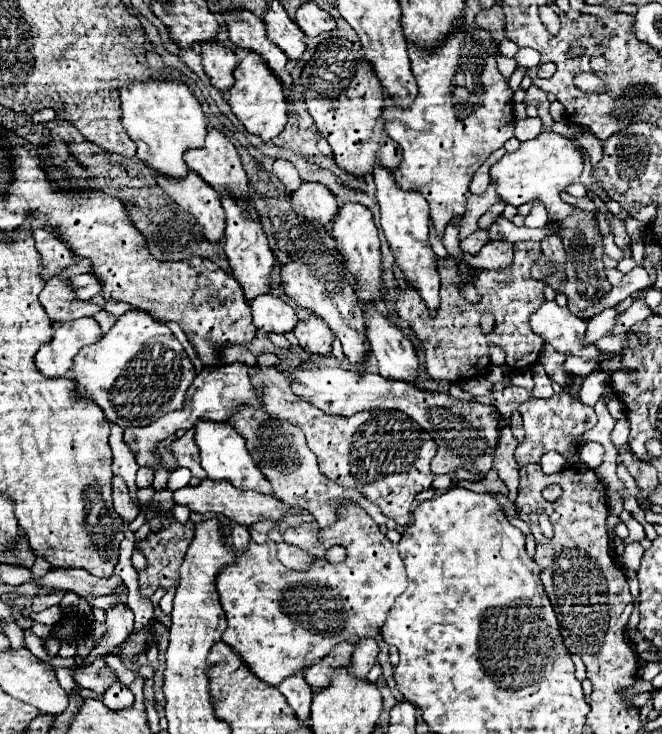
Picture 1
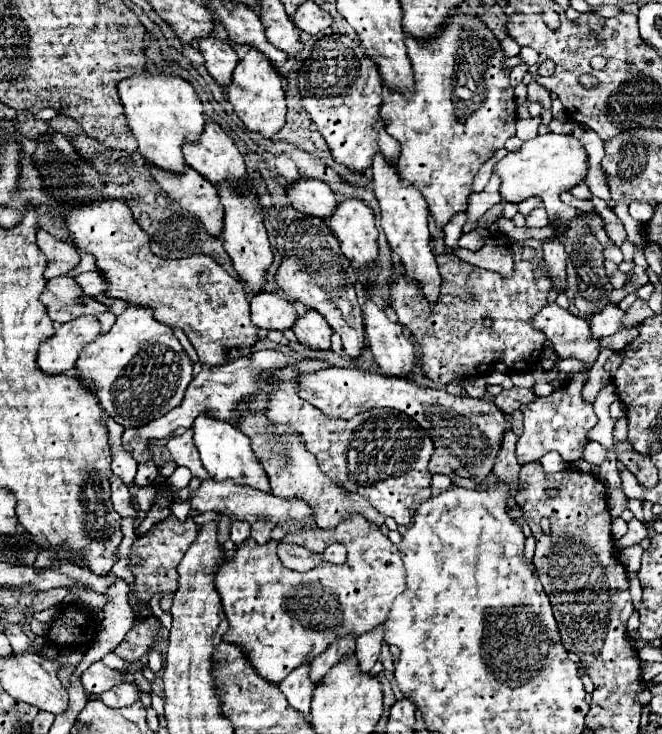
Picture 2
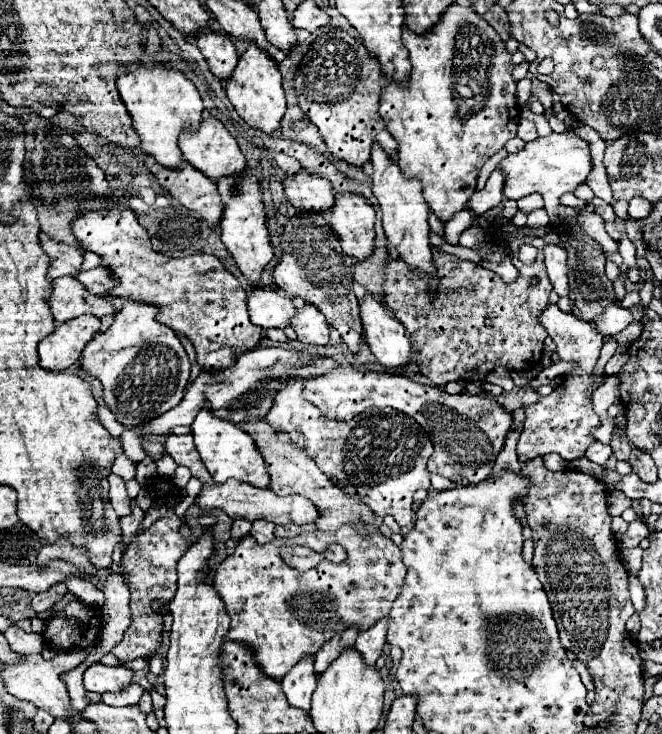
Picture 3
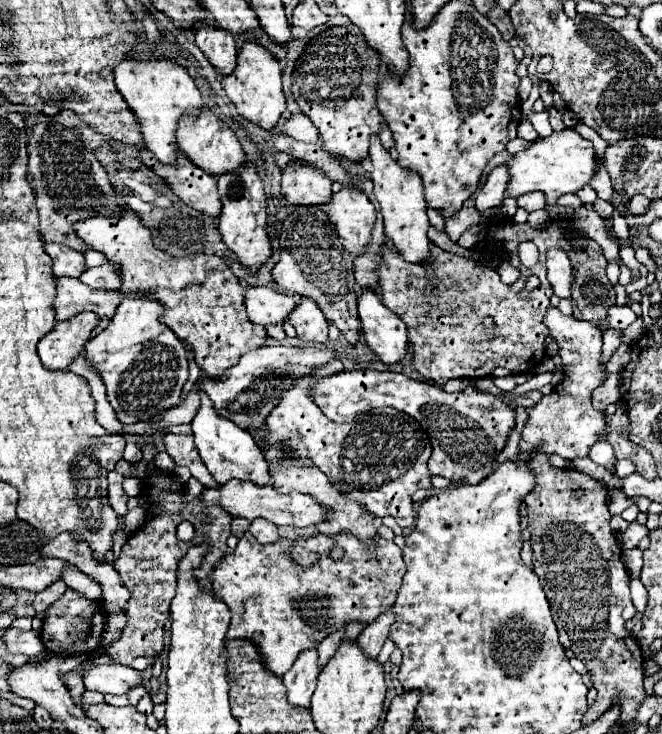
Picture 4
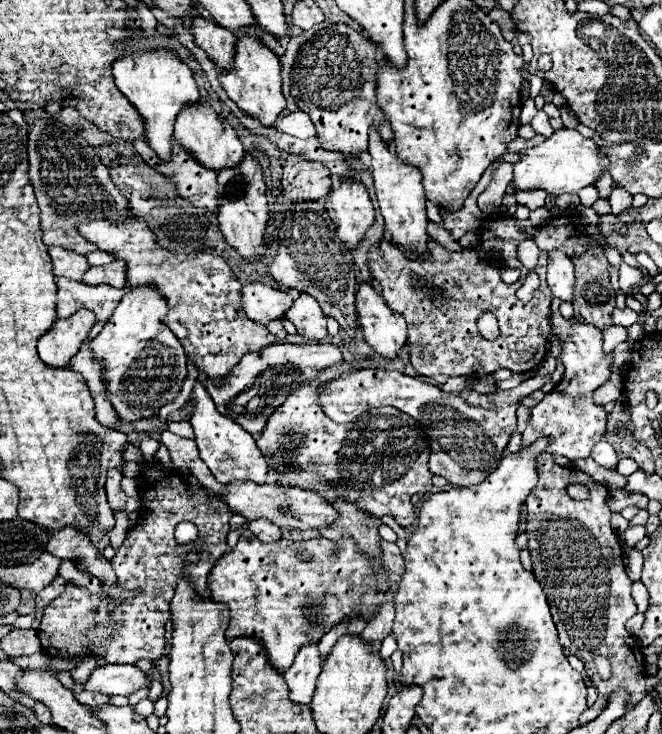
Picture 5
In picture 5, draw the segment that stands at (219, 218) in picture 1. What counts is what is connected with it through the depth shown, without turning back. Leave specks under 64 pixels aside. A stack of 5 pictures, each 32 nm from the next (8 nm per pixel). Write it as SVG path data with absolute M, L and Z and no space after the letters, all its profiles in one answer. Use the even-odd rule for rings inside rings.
M144 138L136 140L134 148L148 166L172 180L180 198L184 198L188 204L196 208L218 212L220 202L216 174L196 164L196 160L192 160L192 156L188 156L188 152L180 148L180 144L176 144L176 148L172 150L172 160L168 164L162 164L162 160L148 148L148 144L144 144Z

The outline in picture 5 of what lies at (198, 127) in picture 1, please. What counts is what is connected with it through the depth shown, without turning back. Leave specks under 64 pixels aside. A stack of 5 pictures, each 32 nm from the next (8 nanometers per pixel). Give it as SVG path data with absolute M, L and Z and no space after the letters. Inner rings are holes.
M150 50L116 60L112 66L112 76L118 90L128 98L128 102L144 120L144 138L148 146L160 156L160 160L168 162L172 158L172 134L178 114L182 112L182 108L200 102L200 92L190 68L168 50Z

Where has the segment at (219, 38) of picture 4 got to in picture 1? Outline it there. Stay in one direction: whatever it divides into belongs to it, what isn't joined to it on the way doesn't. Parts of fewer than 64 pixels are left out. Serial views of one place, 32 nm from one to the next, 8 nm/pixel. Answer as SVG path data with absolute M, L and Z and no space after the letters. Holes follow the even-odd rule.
M220 42L202 44L202 64L214 88L218 88L222 94L230 90L230 86L234 84L232 72L236 66L236 56L230 48L226 48Z

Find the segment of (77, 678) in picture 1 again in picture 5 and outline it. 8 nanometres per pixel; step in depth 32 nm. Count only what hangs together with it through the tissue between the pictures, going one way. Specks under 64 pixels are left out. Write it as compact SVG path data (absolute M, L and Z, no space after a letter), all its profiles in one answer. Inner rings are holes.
M104 664L92 670L88 676L84 688L86 690L96 690L102 694L120 694L128 696L136 692L138 688L148 686L148 678L142 670L130 664Z

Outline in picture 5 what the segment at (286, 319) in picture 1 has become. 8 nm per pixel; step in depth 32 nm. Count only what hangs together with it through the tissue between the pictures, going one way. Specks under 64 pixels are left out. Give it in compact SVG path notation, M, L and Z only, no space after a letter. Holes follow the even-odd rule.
M246 284L242 290L242 306L250 320L258 324L268 324L272 320L282 320L294 298L288 292L274 290L266 284Z

